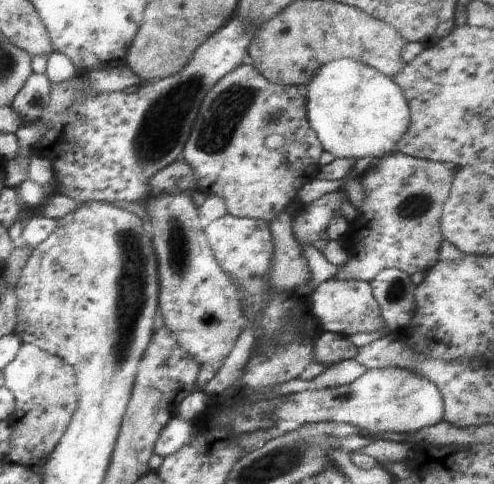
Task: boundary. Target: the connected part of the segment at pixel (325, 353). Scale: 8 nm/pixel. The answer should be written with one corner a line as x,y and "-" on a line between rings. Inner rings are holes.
322,331
314,340
313,362
324,364
327,369
343,359
355,359
359,351
360,348
353,345
348,337

